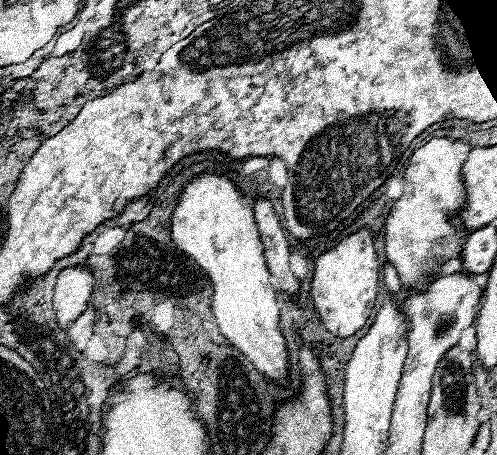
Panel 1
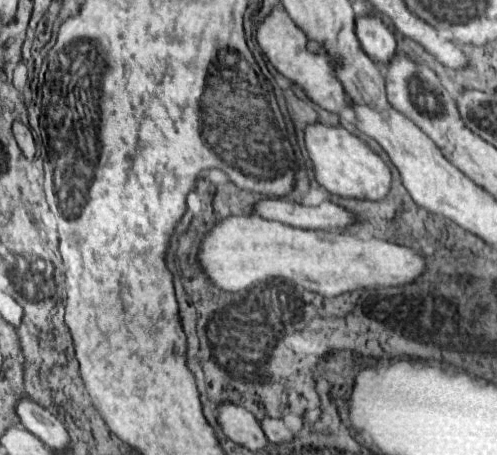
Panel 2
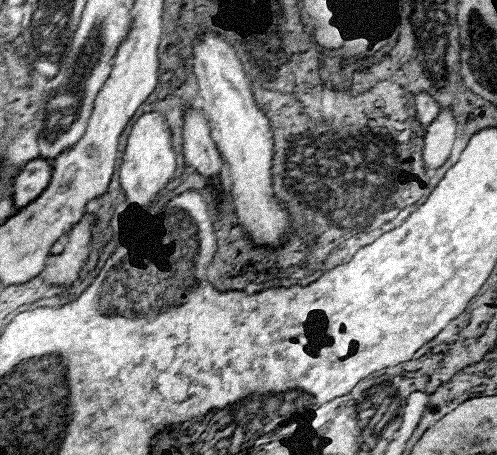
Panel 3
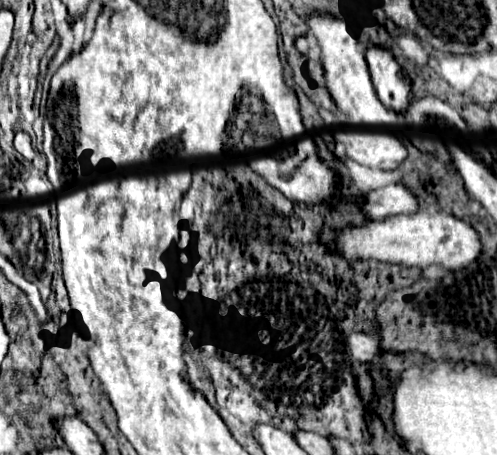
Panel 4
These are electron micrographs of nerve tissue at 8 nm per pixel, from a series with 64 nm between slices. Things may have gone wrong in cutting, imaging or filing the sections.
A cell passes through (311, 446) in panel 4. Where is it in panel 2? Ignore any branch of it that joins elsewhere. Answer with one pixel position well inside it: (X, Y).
(276, 432)

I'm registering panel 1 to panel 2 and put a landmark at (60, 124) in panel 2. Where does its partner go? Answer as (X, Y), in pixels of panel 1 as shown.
(258, 13)

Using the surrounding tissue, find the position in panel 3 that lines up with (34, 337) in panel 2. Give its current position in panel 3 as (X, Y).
(435, 380)

